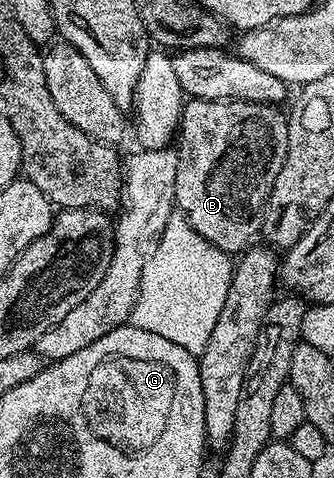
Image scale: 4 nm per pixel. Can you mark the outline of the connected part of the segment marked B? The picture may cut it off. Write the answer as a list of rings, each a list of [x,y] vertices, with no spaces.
[[[195,99],[186,102],[181,112],[179,143],[177,151],[177,172],[173,186],[175,207],[212,247],[226,253],[241,253],[246,250],[249,238],[255,235],[255,227],[249,222],[253,214],[264,208],[279,169],[287,157],[286,112],[272,103],[252,103],[246,99]]]

